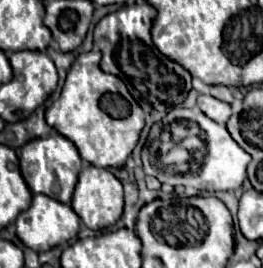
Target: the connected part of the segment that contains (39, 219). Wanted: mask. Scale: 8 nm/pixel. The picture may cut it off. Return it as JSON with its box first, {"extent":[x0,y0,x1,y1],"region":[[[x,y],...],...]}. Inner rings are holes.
{"extent":[17,194,81,252],"region":[[[35,194],[29,210],[17,216],[17,236],[27,248],[35,252],[47,252],[75,238],[79,224],[81,218],[69,204]]]}

